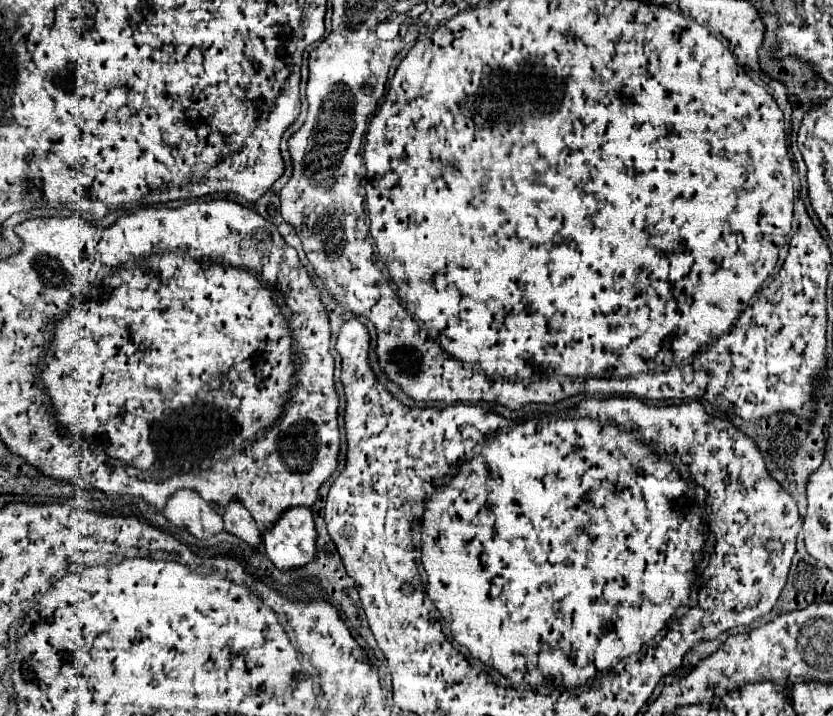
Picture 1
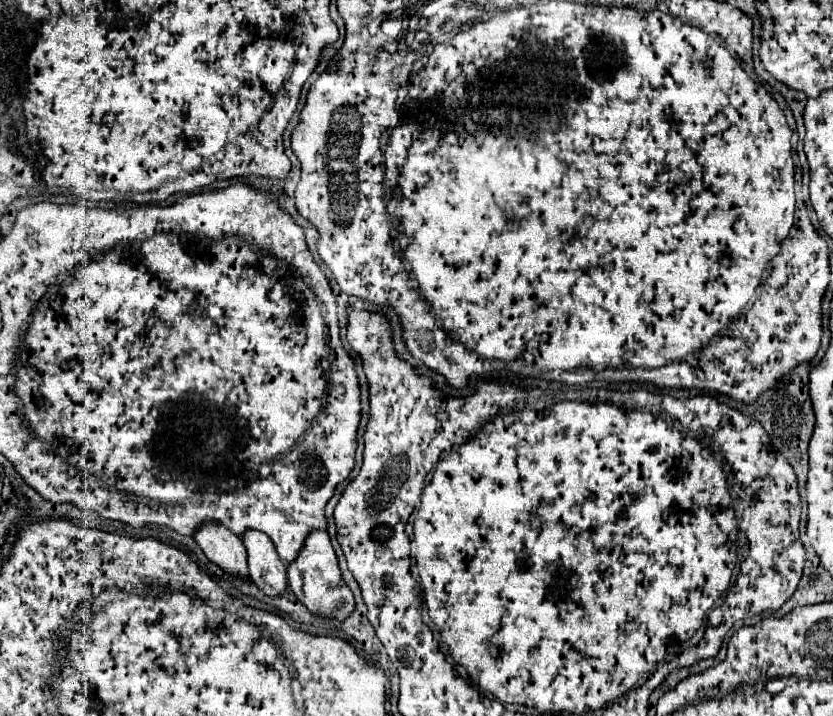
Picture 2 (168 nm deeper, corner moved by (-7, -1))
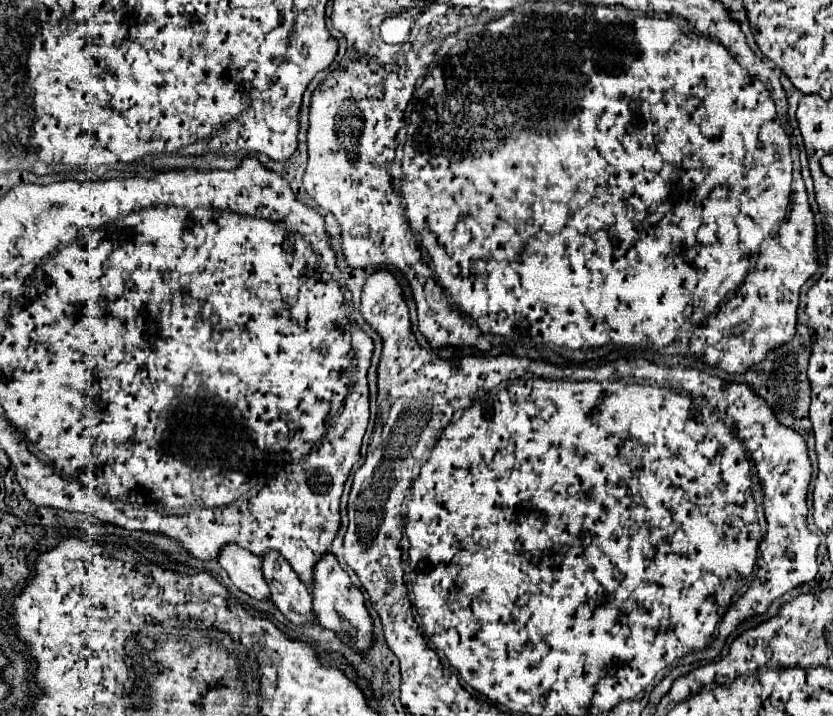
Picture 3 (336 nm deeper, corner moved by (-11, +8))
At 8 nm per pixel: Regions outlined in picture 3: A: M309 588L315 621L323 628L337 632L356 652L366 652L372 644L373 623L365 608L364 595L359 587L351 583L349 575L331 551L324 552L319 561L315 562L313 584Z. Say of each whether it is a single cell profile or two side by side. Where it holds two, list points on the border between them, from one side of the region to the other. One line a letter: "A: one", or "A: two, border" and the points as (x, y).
A: one

